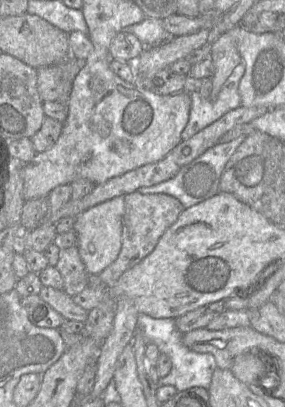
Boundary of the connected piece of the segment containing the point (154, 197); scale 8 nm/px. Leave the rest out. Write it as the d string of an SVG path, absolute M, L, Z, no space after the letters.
M136 191L125 195L124 200L125 210L122 221L120 252L117 258L99 274L103 283L109 287L113 286L125 271L132 268L153 251L161 236L178 219L179 215L185 209L178 199L167 194L141 194Z

